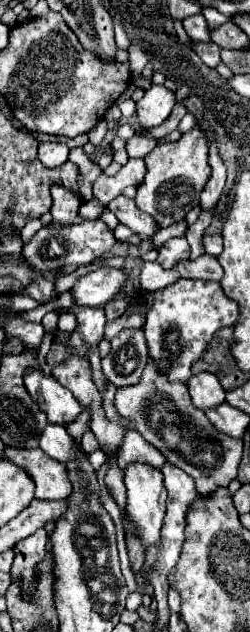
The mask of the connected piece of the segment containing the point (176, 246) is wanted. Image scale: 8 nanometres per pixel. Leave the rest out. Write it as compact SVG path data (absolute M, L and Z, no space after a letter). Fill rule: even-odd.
M173 237L159 249L159 263L163 269L171 269L185 259L189 259L189 243L185 237Z

